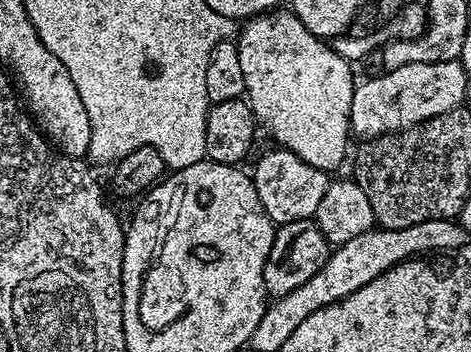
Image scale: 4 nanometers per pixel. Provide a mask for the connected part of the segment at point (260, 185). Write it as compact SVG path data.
M273 147L273 152L268 152L256 164L256 169L251 169L250 175L254 182L254 190L258 190L258 202L262 202L262 210L271 218L273 225L289 224L299 220L312 220L318 210L318 202L322 202L322 194L326 194L330 183L329 173L315 168L306 163L298 154L288 151L287 148Z

